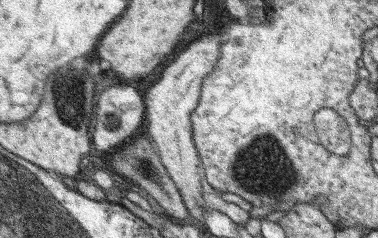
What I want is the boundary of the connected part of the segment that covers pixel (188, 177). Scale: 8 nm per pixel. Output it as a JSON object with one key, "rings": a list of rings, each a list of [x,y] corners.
{"rings":[[[206,34],[202,40],[192,42],[166,70],[164,74],[156,76],[156,84],[146,92],[148,134],[158,148],[163,163],[167,166],[171,177],[179,187],[183,200],[191,211],[195,220],[201,220],[203,206],[205,206],[205,188],[202,188],[202,178],[198,172],[200,158],[194,144],[193,124],[190,122],[192,112],[198,109],[202,82],[216,70],[216,64],[222,56],[221,34]]]}

